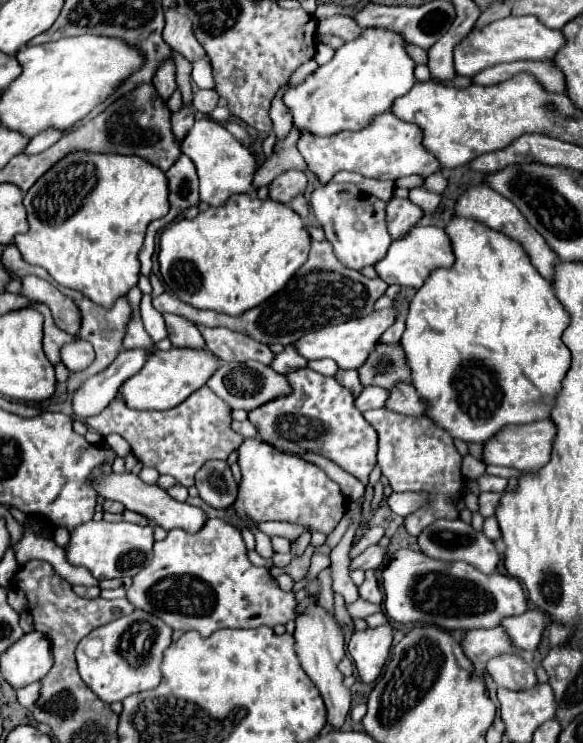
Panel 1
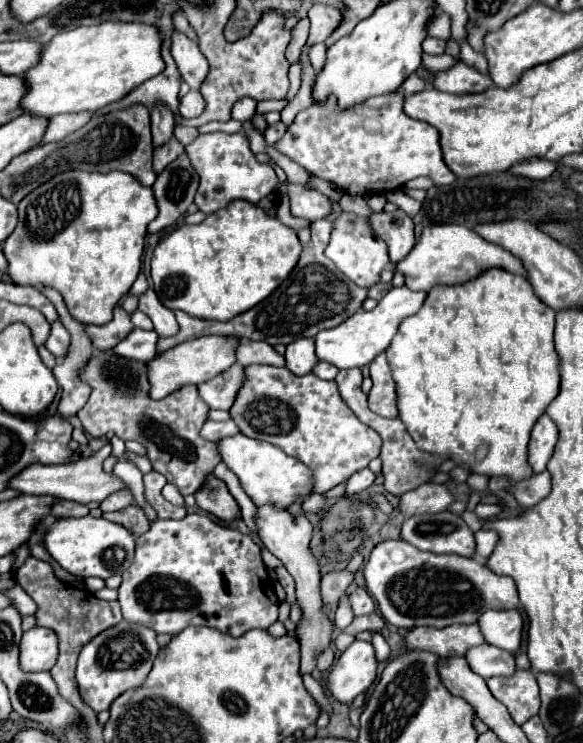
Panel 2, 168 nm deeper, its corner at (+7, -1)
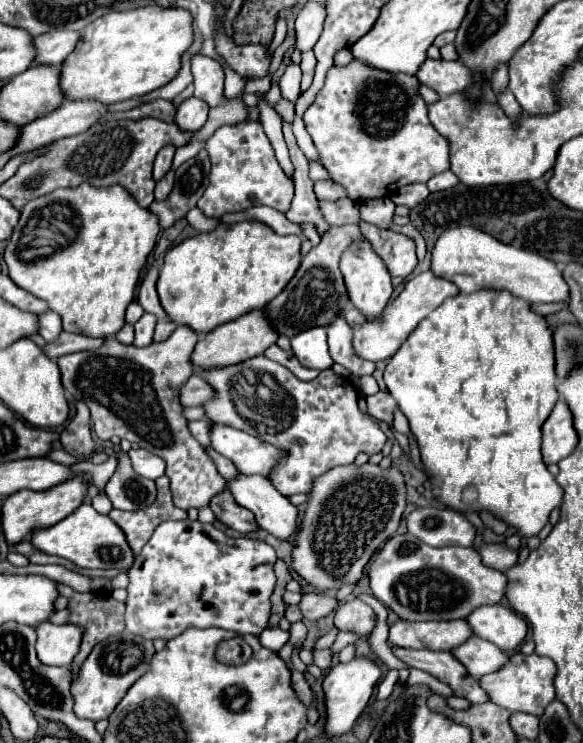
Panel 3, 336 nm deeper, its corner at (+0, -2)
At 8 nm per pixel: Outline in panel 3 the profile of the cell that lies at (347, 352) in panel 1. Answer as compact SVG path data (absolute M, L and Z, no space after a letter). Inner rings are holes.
M431 270L411 278L405 284L403 292L391 304L387 304L387 308L383 312L383 318L381 318L381 324L367 320L363 326L353 328L353 348L355 348L355 352L361 358L371 360L371 362L391 358L397 352L397 348L403 344L403 340L419 326L419 322L423 318L427 318L445 298L457 296L457 294L459 294L459 288L453 282L435 276Z

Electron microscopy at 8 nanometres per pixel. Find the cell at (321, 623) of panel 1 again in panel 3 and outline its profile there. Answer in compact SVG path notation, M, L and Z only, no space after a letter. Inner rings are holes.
M237 474L237 478L227 482L227 488L239 506L249 508L255 514L255 520L263 530L281 540L287 540L297 532L297 508L281 496L265 476Z

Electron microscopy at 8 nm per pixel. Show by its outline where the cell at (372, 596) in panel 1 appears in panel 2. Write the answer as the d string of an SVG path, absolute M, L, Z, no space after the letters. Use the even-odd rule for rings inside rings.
M358 587L354 593L350 593L350 605L352 605L354 615L368 615L376 609L374 599L368 595L364 587Z

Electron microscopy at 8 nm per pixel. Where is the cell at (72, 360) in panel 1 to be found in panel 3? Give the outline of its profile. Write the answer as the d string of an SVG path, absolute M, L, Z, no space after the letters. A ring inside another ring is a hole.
M53 310L43 312L37 318L39 318L39 334L45 338L45 342L53 342L63 332L61 318Z

